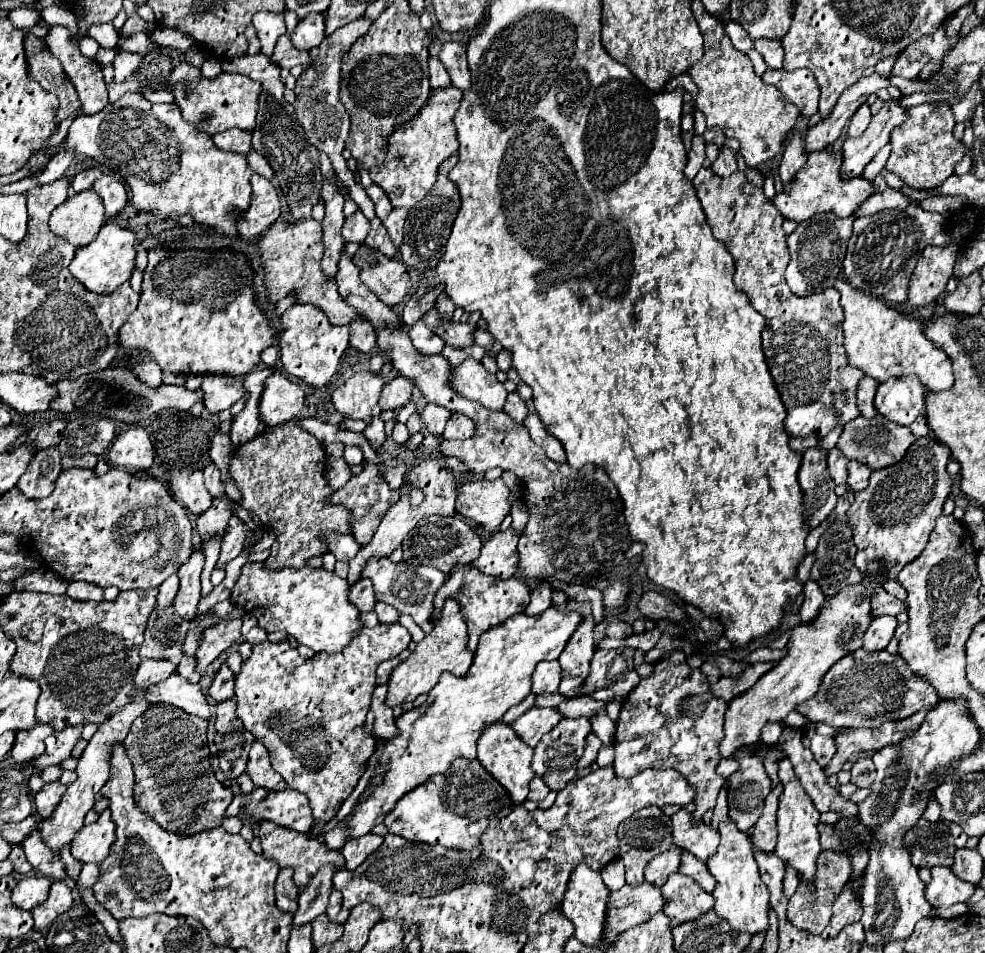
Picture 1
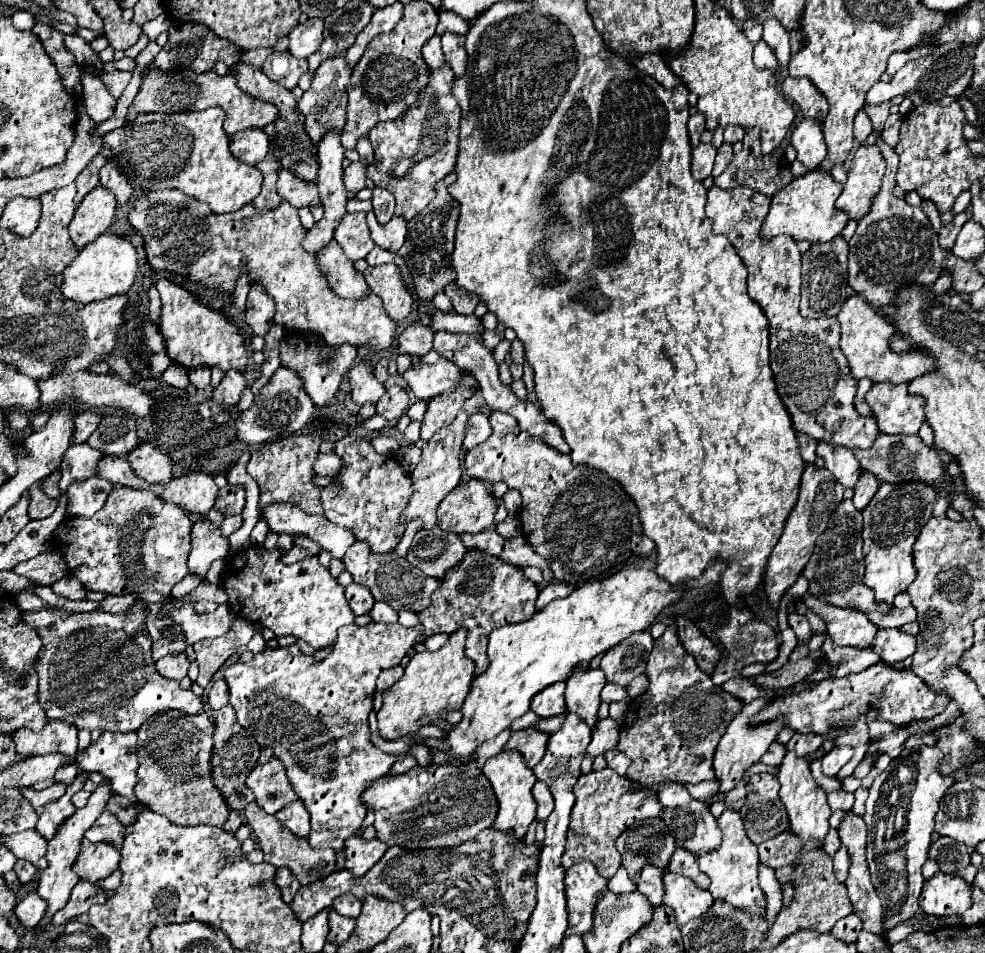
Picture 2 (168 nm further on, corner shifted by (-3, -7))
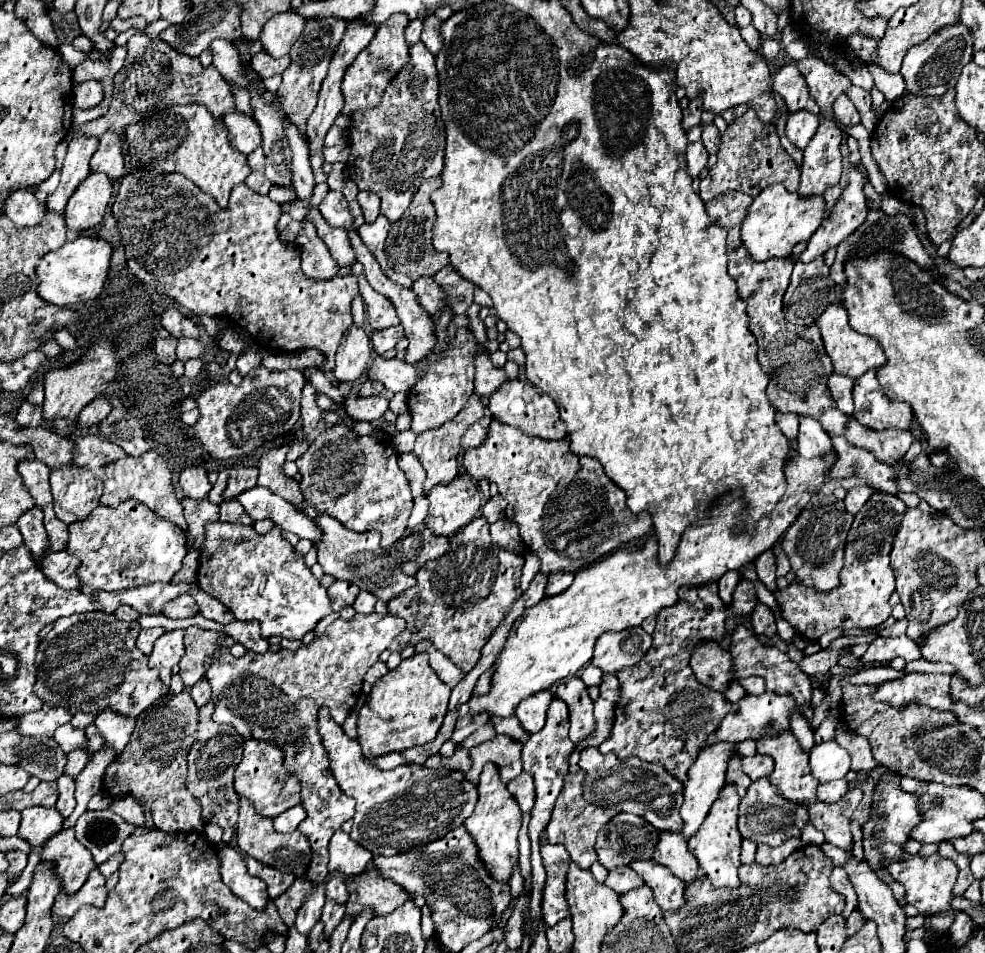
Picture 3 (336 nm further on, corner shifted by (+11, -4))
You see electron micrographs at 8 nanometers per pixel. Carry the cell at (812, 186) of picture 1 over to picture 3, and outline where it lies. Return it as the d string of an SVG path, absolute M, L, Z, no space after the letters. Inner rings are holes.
M770 184L752 202L748 218L742 224L742 242L756 262L768 260L772 256L788 256L798 242L806 242L810 234L820 226L826 212L826 202L822 196L800 196L788 192L784 184Z

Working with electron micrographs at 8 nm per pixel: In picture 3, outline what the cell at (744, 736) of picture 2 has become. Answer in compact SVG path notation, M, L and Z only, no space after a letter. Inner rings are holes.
M716 742L716 744L712 744L712 746L704 746L702 750L700 750L700 754L698 754L698 758L696 758L696 762L690 766L690 770L688 770L688 780L684 782L684 804L682 804L682 810L680 810L680 814L682 814L682 820L684 820L684 830L682 830L682 834L688 838L688 836L692 836L696 830L698 830L698 826L704 822L704 818L706 818L706 814L708 814L708 810L710 810L710 806L714 804L714 800L720 796L720 792L722 792L722 788L724 788L724 774L726 774L726 764L728 764L728 760L732 758L732 756L736 756L738 752L734 750L734 744L720 744L720 742Z

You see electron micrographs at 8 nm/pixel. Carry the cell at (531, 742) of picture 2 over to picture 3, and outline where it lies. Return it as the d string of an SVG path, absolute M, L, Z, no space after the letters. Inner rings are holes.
M498 734L496 738L470 748L470 758L472 758L474 764L472 764L472 768L468 770L466 776L472 782L478 782L482 766L486 762L494 762L496 766L500 766L502 782L510 782L512 778L516 778L522 772L520 750L522 750L522 742L512 740L504 734Z

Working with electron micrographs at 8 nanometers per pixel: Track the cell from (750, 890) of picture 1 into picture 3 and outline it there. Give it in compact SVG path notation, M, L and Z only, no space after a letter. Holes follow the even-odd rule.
M726 784L718 796L718 800L712 804L706 820L702 822L702 826L698 828L698 832L694 834L694 838L688 838L688 850L696 856L698 866L702 868L704 876L712 882L714 888L720 886L740 886L740 878L738 878L738 868L740 868L740 844L742 844L742 836L738 832L736 820L738 820L738 794L736 788L732 784Z

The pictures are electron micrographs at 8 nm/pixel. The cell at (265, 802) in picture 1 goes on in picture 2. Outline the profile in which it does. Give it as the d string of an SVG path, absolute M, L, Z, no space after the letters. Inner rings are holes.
M294 801L292 805L286 805L282 811L276 813L276 817L294 835L308 837L308 833L310 833L310 817L308 817L308 811L304 809L304 803L302 801Z

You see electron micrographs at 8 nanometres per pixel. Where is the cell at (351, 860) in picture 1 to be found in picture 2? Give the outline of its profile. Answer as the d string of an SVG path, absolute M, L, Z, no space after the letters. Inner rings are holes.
M354 835L346 841L346 863L344 867L352 871L356 877L364 877L386 853L388 845L384 845L378 839L362 839L360 835Z

